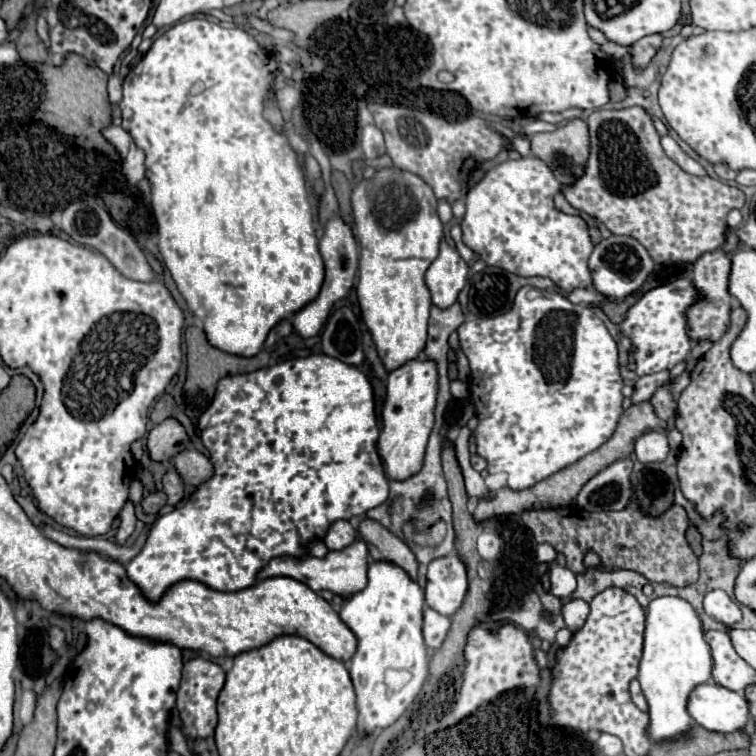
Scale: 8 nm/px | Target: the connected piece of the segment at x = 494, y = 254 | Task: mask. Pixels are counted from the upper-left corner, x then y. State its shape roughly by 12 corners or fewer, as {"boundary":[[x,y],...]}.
{"boundary":[[538,157],[466,195],[462,239],[488,265],[590,287],[586,221],[554,207]]}

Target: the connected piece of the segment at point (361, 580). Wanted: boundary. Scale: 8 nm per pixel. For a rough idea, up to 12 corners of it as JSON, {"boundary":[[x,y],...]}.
{"boundary":[[356,541],[322,559],[276,557],[258,579],[284,575],[316,593],[366,587],[368,547]]}

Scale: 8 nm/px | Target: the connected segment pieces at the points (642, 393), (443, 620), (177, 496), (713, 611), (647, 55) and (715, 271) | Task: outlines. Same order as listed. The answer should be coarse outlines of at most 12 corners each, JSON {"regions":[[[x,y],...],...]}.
{"regions":[[[670,371],[644,375],[636,381],[632,403],[648,401],[670,377]],[[424,609],[424,643],[438,649],[450,629],[450,619]],[[174,469],[164,475],[170,505],[184,497],[184,483]],[[724,591],[704,597],[704,611],[732,627],[742,619],[740,607]],[[646,35],[632,45],[634,63],[644,67],[662,45],[662,35]],[[720,247],[694,261],[698,299],[688,337],[716,343],[728,329],[732,261]]]}

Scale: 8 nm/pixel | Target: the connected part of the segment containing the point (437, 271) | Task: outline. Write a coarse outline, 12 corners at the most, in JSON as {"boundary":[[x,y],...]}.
{"boundary":[[446,241],[426,271],[432,303],[450,307],[468,265]]}

